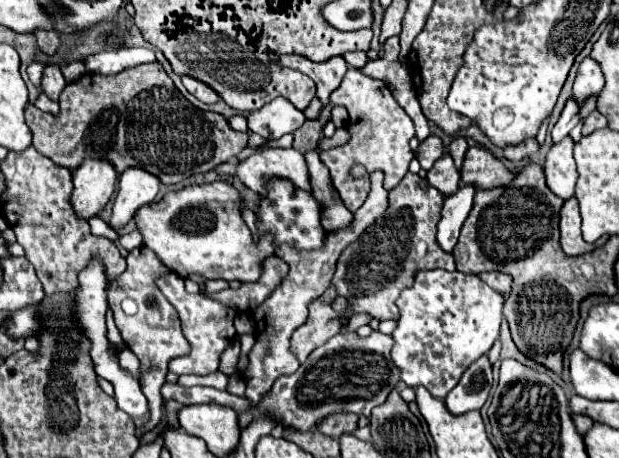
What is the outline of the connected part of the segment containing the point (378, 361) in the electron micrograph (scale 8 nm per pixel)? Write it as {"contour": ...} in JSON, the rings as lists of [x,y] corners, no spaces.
{"contour":[[[379,331],[369,337],[359,337],[357,333],[339,333],[331,337],[325,345],[311,351],[307,361],[293,373],[275,381],[265,401],[255,409],[255,417],[271,413],[281,421],[283,427],[297,431],[311,431],[313,425],[329,413],[363,413],[371,415],[371,409],[385,403],[389,391],[399,383],[397,367],[389,359],[389,347],[393,339]]]}

